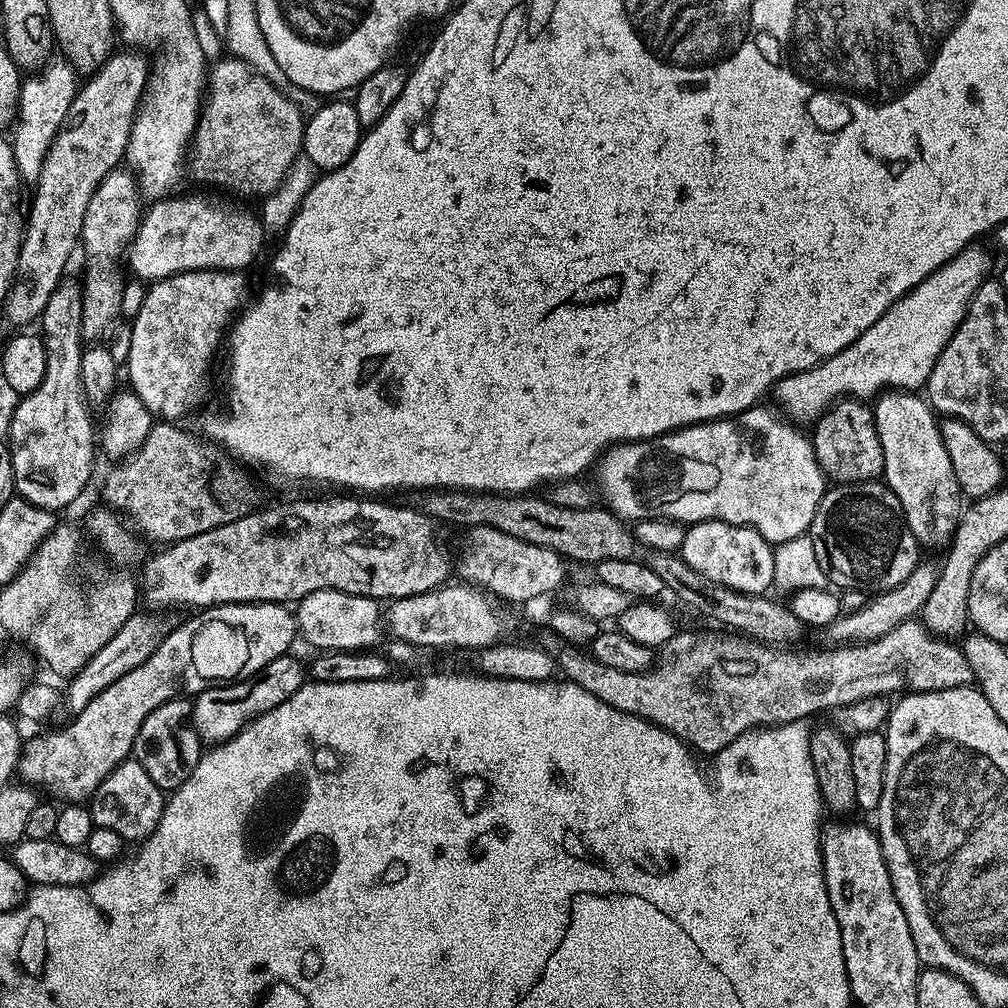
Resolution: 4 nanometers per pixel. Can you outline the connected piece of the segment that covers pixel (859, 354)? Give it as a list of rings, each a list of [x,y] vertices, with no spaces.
[[[979,243],[968,245],[949,264],[944,264],[938,270],[934,270],[934,274],[918,282],[914,290],[910,290],[907,296],[891,304],[886,314],[882,314],[882,318],[878,318],[878,322],[874,322],[870,330],[866,330],[857,340],[850,342],[846,350],[834,354],[829,360],[824,360],[810,370],[779,380],[774,389],[774,397],[776,396],[777,402],[781,404],[779,407],[793,421],[815,422],[841,398],[875,398],[885,390],[923,389],[930,378],[930,370],[934,370],[934,362],[938,362],[938,354],[942,354],[946,342],[950,342],[956,327],[964,321],[968,304],[976,291],[989,279],[991,272],[988,271],[992,268],[992,256],[986,249],[980,247]]]

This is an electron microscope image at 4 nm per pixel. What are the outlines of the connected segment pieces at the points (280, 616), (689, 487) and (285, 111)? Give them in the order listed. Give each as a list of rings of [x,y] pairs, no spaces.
[[[220,604],[216,608],[205,608],[189,616],[192,617],[185,624],[177,628],[175,625],[169,631],[158,650],[150,654],[142,666],[130,670],[130,674],[122,674],[118,682],[106,686],[106,690],[93,698],[86,710],[78,713],[80,732],[52,732],[49,736],[25,739],[18,765],[19,779],[37,790],[43,789],[45,784],[52,788],[53,794],[57,796],[55,799],[60,802],[87,801],[98,790],[100,783],[122,761],[132,756],[132,747],[142,722],[146,722],[146,718],[158,710],[158,706],[177,699],[181,694],[195,698],[210,687],[237,679],[241,673],[252,676],[274,658],[285,655],[291,649],[288,647],[298,640],[295,611],[283,604]]]
[[[763,407],[741,412],[740,428],[732,418],[706,420],[702,424],[675,428],[652,440],[613,443],[594,468],[594,484],[608,511],[615,512],[625,522],[666,518],[678,520],[685,526],[700,524],[703,520],[744,524],[758,530],[773,546],[805,535],[811,529],[818,502],[826,491],[824,470],[812,449],[811,439],[800,429],[803,427],[797,426],[787,415]]]
[[[221,58],[211,65],[206,76],[206,95],[186,157],[187,171],[190,176],[192,172],[200,184],[213,184],[216,188],[241,192],[244,196],[269,196],[284,181],[292,165],[301,159],[305,123],[305,113],[290,99],[285,89],[276,87],[244,60]]]

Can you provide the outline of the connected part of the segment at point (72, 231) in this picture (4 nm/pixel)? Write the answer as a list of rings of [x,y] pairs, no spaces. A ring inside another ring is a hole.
[[[120,50],[113,51],[106,63],[100,67],[97,72],[91,73],[87,77],[88,80],[79,87],[76,93],[76,98],[68,111],[68,119],[63,128],[61,128],[59,135],[56,136],[56,143],[52,145],[52,150],[48,154],[47,161],[44,166],[44,171],[40,173],[40,179],[35,185],[36,188],[36,205],[32,208],[32,217],[27,217],[26,229],[23,231],[20,242],[20,253],[18,254],[18,262],[16,263],[16,274],[12,282],[12,289],[8,292],[8,296],[2,302],[4,308],[4,316],[12,324],[28,324],[39,321],[40,315],[46,310],[46,302],[50,302],[50,294],[54,294],[54,290],[60,285],[61,280],[65,279],[66,272],[64,267],[68,264],[68,259],[72,256],[72,251],[77,251],[80,244],[80,235],[82,234],[82,221],[86,219],[86,210],[90,206],[90,198],[94,198],[94,190],[98,190],[98,186],[102,182],[102,178],[106,178],[106,174],[110,174],[115,168],[121,167],[124,160],[124,151],[130,142],[130,130],[132,123],[136,121],[136,112],[141,106],[141,101],[144,98],[144,93],[148,87],[150,79],[150,60],[143,51],[140,50],[124,50],[128,52],[120,52]]]

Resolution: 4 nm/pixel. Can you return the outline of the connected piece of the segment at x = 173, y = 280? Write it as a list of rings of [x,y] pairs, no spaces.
[[[194,270],[180,272],[167,280],[147,285],[142,310],[130,322],[132,333],[128,336],[128,380],[131,391],[142,398],[146,410],[164,422],[180,422],[183,416],[204,396],[208,384],[208,371],[216,351],[221,351],[226,333],[231,329],[238,313],[249,303],[248,280],[243,271]]]

